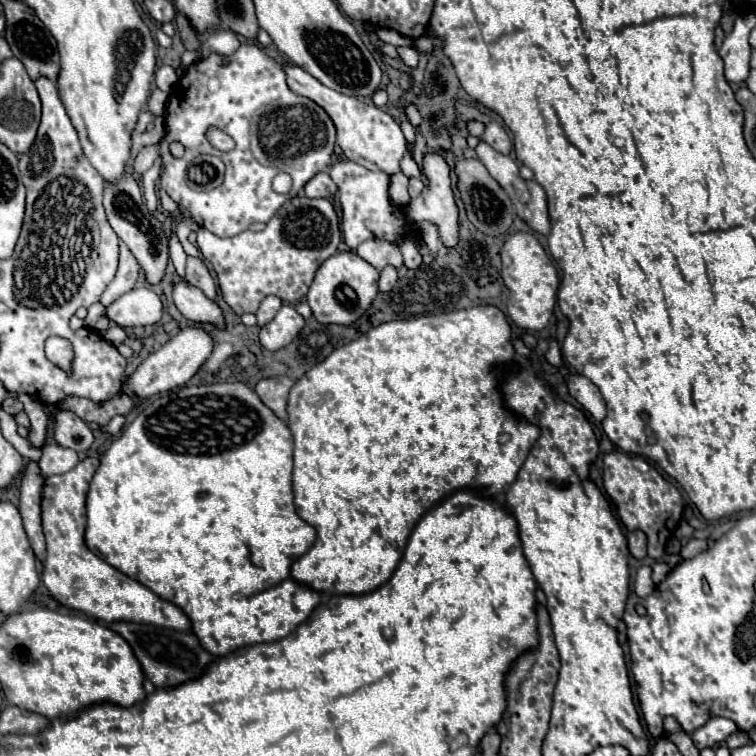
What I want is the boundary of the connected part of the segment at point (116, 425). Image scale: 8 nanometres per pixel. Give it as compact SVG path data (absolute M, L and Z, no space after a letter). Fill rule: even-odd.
M118 415L118 417L112 417L108 425L104 425L104 427L100 427L100 431L104 431L104 433L108 433L108 435L118 435L118 433L122 431L122 427L124 427L124 423L126 423L126 419Z

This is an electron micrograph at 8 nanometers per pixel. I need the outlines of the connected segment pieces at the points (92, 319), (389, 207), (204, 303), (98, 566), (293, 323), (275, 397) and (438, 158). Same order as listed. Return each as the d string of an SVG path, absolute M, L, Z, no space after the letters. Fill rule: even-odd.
M94 303L90 309L88 309L88 317L84 319L84 325L86 327L94 327L94 323L106 313L106 307L102 303Z
M342 159L342 161L334 163L332 167L328 167L328 175L338 185L338 191L340 191L340 209L344 211L340 229L344 235L344 243L352 251L370 237L394 243L400 247L400 253L404 255L404 265L408 269L418 269L422 265L422 255L418 251L422 235L416 229L412 229L404 209L392 203L392 199L388 195L390 175L384 171L370 171L348 159Z
M178 281L172 285L172 299L178 311L196 323L214 323L218 327L224 327L222 309L202 295L196 287L190 287L186 281Z
M86 457L72 471L62 475L46 477L42 491L42 529L46 535L46 559L42 581L50 595L58 603L82 611L84 615L114 623L114 621L136 621L158 627L172 627L176 631L190 631L188 617L170 601L160 599L150 589L120 573L100 557L96 557L84 543L86 509L84 499L88 483L98 467L96 457Z
M284 305L278 315L260 329L260 345L266 351L276 351L292 343L292 339L304 327L304 319L294 311L292 305Z
M270 377L262 379L256 383L254 391L260 397L260 401L274 411L274 415L282 421L286 421L286 401L288 401L288 391L294 385L292 379L288 377Z
M426 151L424 159L422 159L422 173L428 179L428 185L422 189L422 193L418 197L410 199L410 203L406 205L406 211L410 211L410 219L414 219L414 225L418 225L422 221L434 223L438 227L440 241L448 249L454 249L458 245L458 239L460 239L460 225L458 225L458 205L454 199L452 179L450 179L452 167L444 159L442 151Z

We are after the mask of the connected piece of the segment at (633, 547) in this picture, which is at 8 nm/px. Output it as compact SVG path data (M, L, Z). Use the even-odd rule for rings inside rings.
M632 531L628 533L628 549L636 559L644 559L646 557L646 533L642 531Z

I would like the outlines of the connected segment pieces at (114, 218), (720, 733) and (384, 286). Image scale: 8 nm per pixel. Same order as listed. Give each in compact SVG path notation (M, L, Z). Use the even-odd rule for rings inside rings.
M124 173L116 183L106 181L106 185L104 185L104 211L106 211L110 227L128 245L128 249L138 259L140 267L146 271L146 279L150 283L158 283L162 279L166 263L168 263L168 237L164 235L162 225L154 217L150 223L150 215L146 211L142 191L130 173Z
M712 717L704 727L700 727L698 731L692 733L692 741L694 741L694 745L698 749L718 747L734 731L738 731L738 727L736 727L734 721L724 719L724 717Z
M384 267L384 269L380 271L378 285L380 285L380 291L382 291L382 293L390 293L392 287L396 285L396 269L394 269L394 267Z

